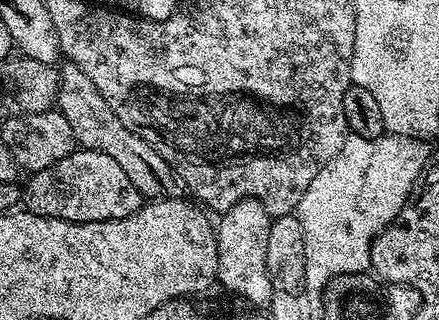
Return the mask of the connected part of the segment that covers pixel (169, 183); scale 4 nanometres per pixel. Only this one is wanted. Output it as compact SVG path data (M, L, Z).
M69 63L63 64L63 66L58 75L56 108L72 126L75 142L83 149L100 151L100 155L110 156L128 174L128 179L136 187L136 191L140 191L142 198L173 198L176 178L169 163L153 147L144 143L144 139L140 139L140 135L136 135L136 131L132 131L128 127L124 127L124 123L120 123L116 111L112 111L112 107L108 107L108 99L104 99L104 95L100 95L100 91L96 91L96 83L92 83L92 79L88 79L88 75L84 75L84 71L80 71L80 67Z

